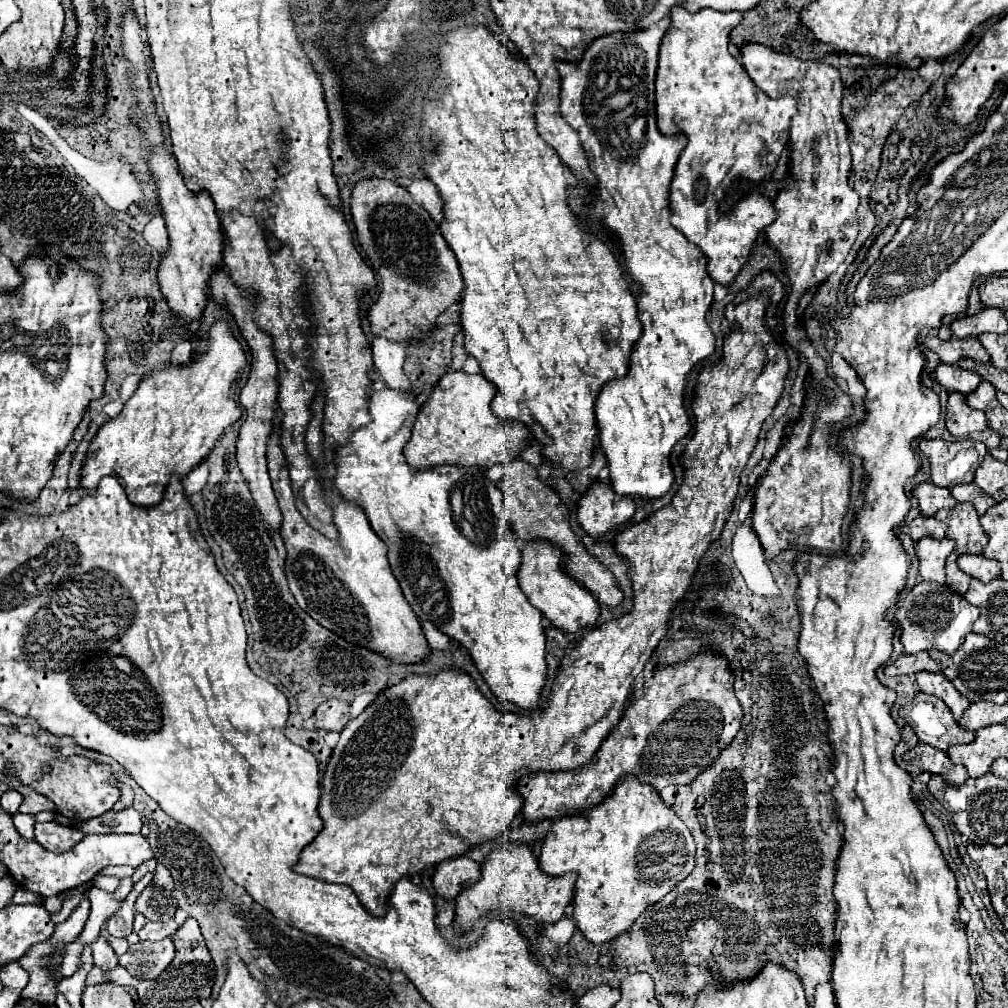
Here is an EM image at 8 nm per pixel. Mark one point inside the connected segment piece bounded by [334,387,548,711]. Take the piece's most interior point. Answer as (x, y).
(454, 555)

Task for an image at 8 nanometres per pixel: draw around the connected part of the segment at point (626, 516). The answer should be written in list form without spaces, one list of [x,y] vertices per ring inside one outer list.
[[[598,481],[582,495],[576,509],[580,527],[590,537],[602,537],[614,527],[632,519],[636,505],[630,497],[618,497],[612,487],[604,487]]]

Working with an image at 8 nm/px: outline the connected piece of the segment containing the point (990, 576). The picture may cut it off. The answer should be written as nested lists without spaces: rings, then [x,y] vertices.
[[[960,555],[958,567],[968,573],[970,577],[976,577],[978,581],[990,583],[1000,577],[1000,565],[994,559],[986,559],[982,555]]]

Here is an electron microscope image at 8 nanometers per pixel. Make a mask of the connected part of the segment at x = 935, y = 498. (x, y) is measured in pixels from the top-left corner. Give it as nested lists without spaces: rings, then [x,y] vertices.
[[[920,483],[912,493],[918,499],[918,507],[924,517],[932,517],[940,509],[952,509],[958,503],[950,489],[938,487],[934,483]]]

